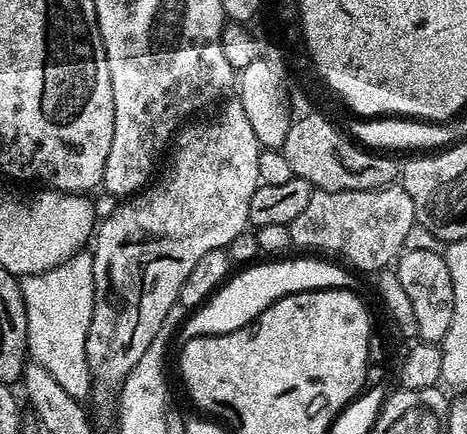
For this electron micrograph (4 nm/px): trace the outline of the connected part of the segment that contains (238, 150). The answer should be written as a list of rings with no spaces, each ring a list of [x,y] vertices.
[[[239,98],[225,99],[222,107],[224,109],[217,114],[216,120],[197,119],[195,122],[185,123],[180,131],[175,133],[174,143],[171,145],[170,155],[167,157],[167,160],[169,159],[168,165],[166,165],[167,160],[163,165],[163,168],[165,167],[164,173],[162,173],[162,168],[159,175],[147,186],[141,188],[135,196],[127,197],[123,202],[117,203],[120,205],[105,220],[103,217],[95,229],[94,243],[91,245],[90,251],[92,253],[92,265],[94,266],[96,297],[94,298],[94,314],[90,318],[90,330],[86,338],[86,358],[88,359],[88,372],[92,375],[90,397],[92,396],[93,402],[100,408],[108,408],[111,404],[113,407],[117,403],[121,384],[130,374],[130,370],[134,370],[134,366],[138,366],[138,362],[144,360],[146,350],[150,350],[150,342],[154,342],[154,338],[159,336],[162,330],[162,322],[166,322],[166,314],[170,314],[170,310],[177,307],[182,282],[186,282],[190,270],[194,270],[195,264],[202,259],[202,254],[210,254],[210,250],[218,250],[219,248],[227,249],[228,243],[234,238],[238,238],[238,234],[242,234],[249,227],[250,198],[254,198],[254,190],[261,185],[258,178],[258,154],[262,151],[262,147],[257,135],[254,134],[253,127],[250,126],[249,119],[246,118],[246,113]]]

